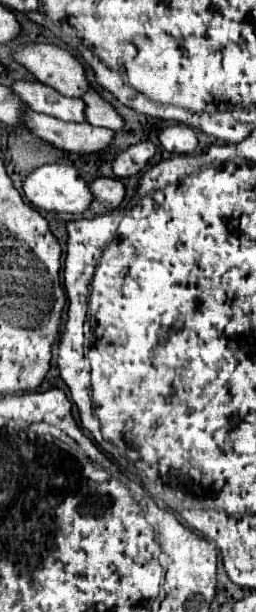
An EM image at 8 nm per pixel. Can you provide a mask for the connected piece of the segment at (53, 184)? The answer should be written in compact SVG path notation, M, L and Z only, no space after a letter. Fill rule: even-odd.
M45 164L41 168L35 168L31 174L27 174L23 182L23 194L33 206L41 210L57 210L57 212L73 212L73 214L85 212L93 202L89 184L79 176L79 172L73 166L67 164Z

